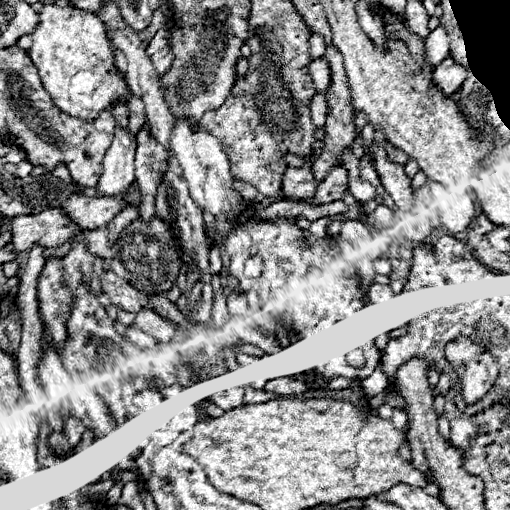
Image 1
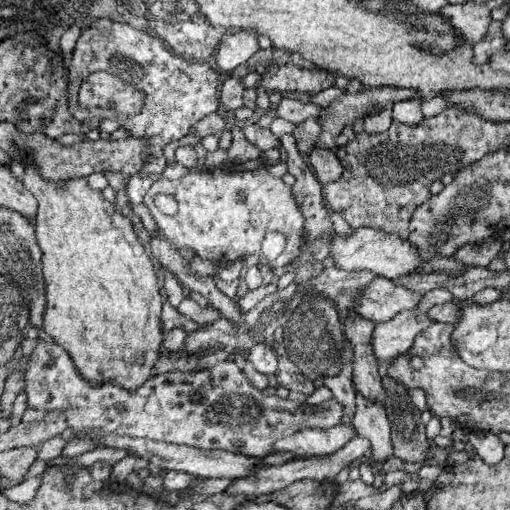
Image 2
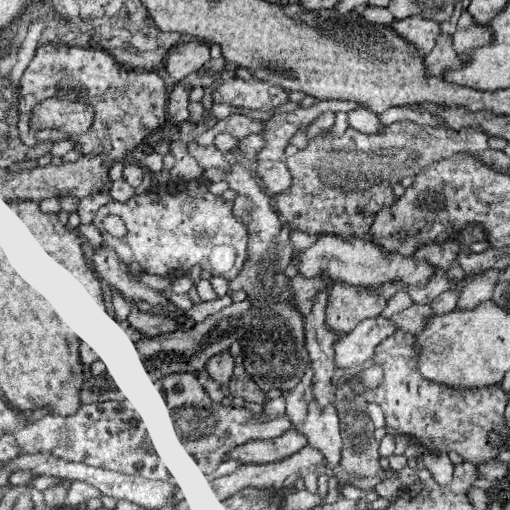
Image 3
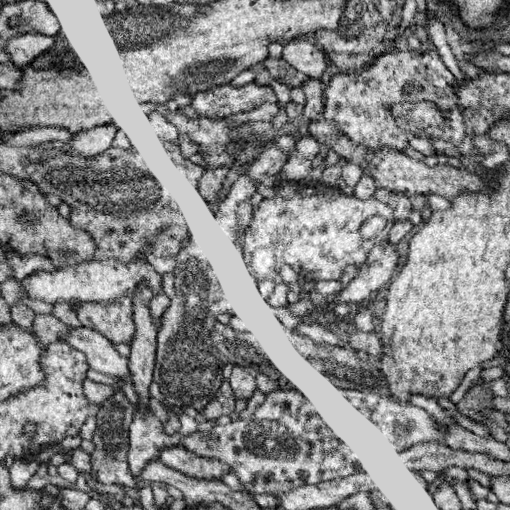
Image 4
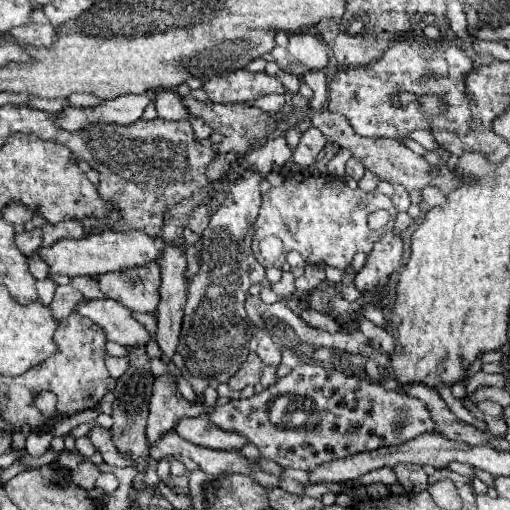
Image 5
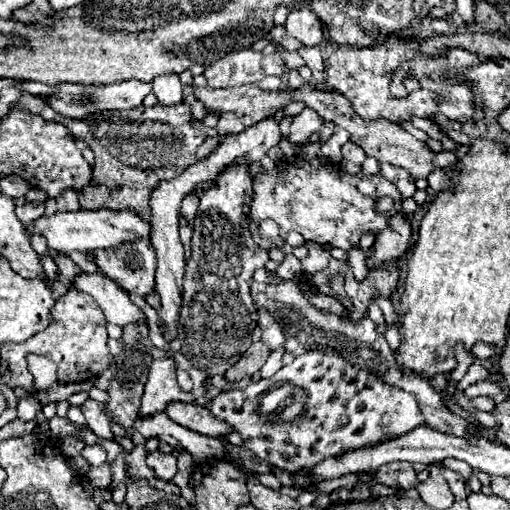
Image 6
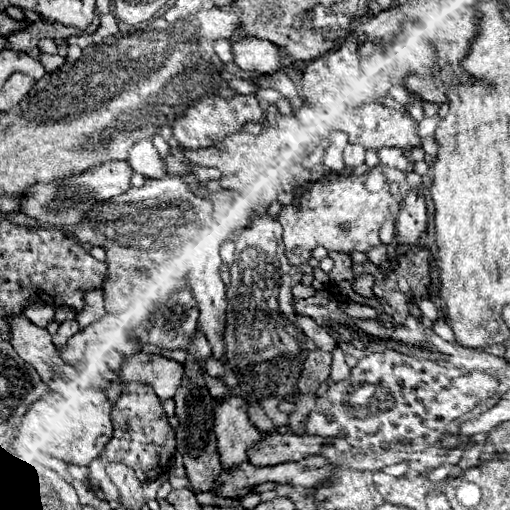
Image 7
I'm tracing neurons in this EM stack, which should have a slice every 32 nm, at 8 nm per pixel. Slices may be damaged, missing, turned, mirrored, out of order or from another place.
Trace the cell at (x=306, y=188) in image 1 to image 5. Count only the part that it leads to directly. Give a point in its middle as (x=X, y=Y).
(x=219, y=170)

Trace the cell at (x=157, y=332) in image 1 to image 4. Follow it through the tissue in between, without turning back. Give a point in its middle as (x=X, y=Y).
(x=244, y=386)

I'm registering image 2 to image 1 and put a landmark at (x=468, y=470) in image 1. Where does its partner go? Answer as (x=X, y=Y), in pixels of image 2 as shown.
(x=21, y=131)

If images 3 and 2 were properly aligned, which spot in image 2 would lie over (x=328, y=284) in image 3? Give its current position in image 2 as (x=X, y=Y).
(x=366, y=276)

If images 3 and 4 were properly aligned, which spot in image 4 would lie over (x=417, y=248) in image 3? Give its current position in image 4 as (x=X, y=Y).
(x=47, y=262)

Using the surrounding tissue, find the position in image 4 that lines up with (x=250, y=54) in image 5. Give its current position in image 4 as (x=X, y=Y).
(x=238, y=67)

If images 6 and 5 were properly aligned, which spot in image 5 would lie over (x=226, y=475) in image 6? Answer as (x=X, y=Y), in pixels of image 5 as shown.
(x=241, y=485)

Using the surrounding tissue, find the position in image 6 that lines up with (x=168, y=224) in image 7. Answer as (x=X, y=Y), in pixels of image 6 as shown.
(x=155, y=148)

